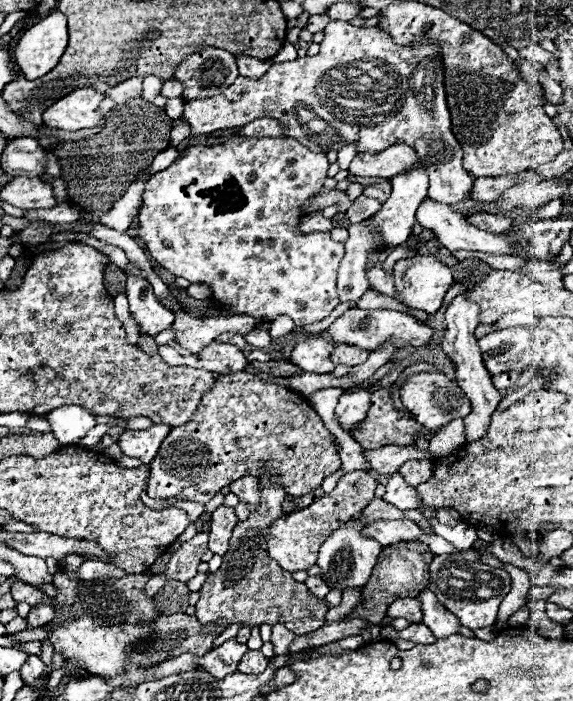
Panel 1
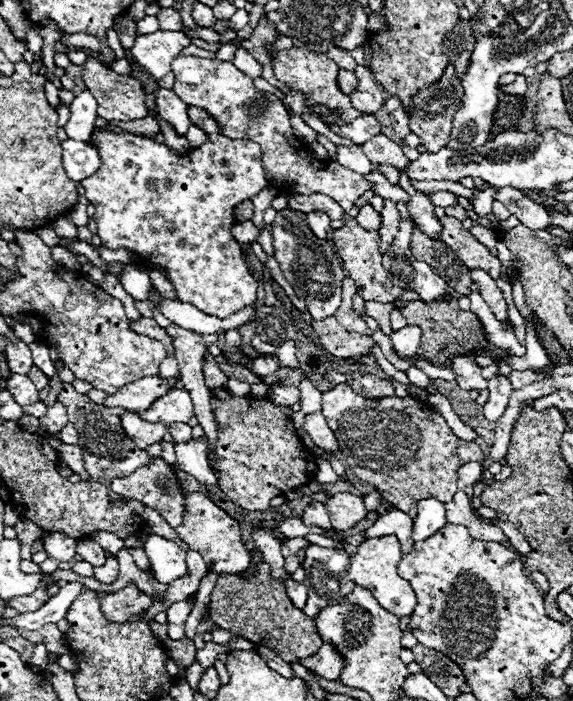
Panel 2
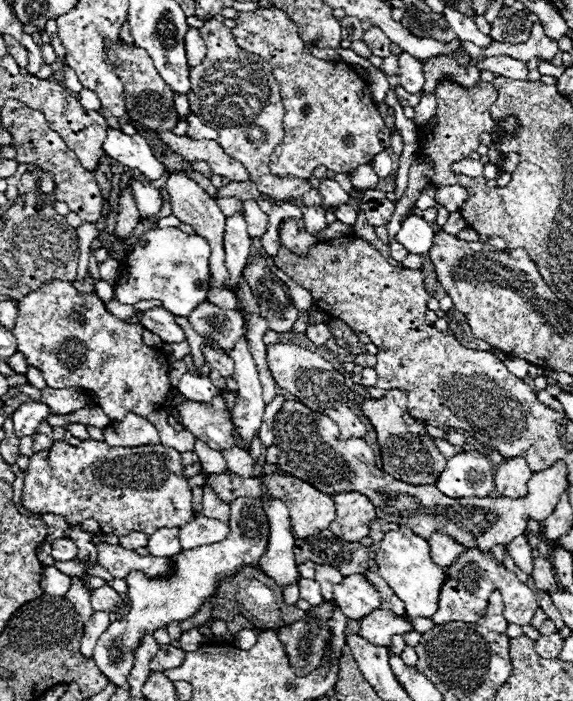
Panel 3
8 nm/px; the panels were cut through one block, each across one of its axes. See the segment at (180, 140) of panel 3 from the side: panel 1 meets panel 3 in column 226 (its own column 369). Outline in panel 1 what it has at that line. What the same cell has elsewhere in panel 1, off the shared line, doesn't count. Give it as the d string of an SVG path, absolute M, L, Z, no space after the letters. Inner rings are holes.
M394 144L380 154L356 154L350 164L350 174L364 178L394 178L402 172L410 172L420 162L416 152L406 144Z

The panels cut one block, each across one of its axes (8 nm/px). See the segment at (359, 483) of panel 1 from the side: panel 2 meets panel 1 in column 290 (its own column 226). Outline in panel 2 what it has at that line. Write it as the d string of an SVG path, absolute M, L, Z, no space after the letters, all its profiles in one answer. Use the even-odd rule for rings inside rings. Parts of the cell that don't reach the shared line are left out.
M192 492L186 494L186 512L182 518L184 524L176 528L178 536L196 552L202 554L210 572L228 572L238 574L248 570L250 566L250 550L242 542L240 524L232 516L228 516L220 506L216 506L206 494Z

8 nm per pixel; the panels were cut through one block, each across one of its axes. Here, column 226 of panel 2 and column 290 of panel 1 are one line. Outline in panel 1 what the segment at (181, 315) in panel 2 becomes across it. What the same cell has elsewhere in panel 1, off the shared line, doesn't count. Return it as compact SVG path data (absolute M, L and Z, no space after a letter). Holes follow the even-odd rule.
M278 316L276 320L272 320L272 330L270 336L284 336L294 328L294 320L290 316Z

